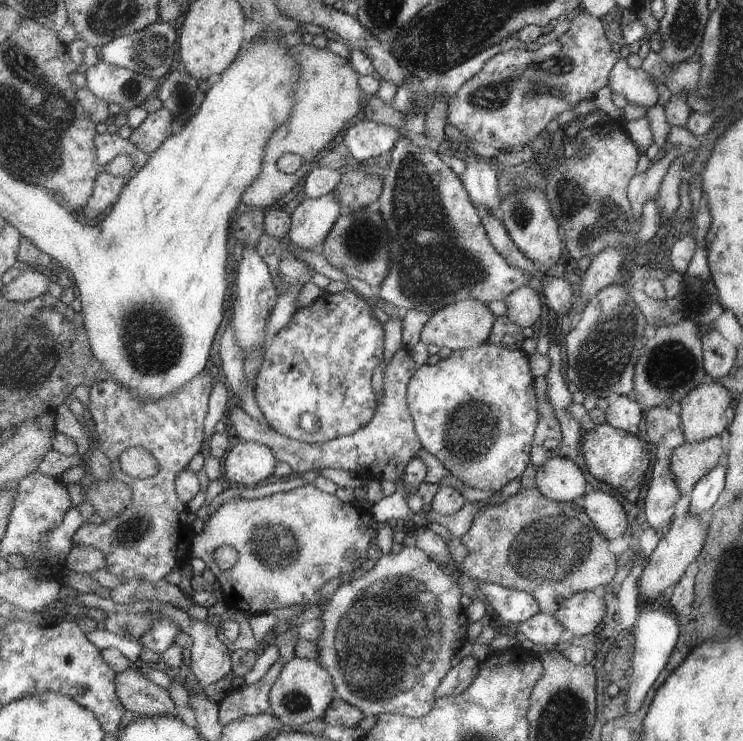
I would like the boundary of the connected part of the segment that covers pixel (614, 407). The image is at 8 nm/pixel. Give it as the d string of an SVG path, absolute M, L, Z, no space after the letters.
M620 395L605 410L606 421L615 428L639 436L639 424L643 420L643 410L637 399L629 400L627 395Z

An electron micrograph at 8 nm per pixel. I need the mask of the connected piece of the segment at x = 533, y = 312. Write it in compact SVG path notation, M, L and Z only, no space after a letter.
M522 286L506 298L505 315L520 327L533 326L543 314L541 298L543 294L539 294L529 286Z

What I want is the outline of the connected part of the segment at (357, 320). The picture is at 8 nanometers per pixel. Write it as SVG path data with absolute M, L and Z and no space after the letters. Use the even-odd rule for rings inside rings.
M350 288L340 293L321 294L307 307L295 311L291 322L272 338L252 384L268 424L278 433L303 443L324 443L353 434L374 419L378 401L371 380L375 368L385 362L386 329L375 318L372 304ZM303 412L313 412L318 417L320 428L317 432L311 434L301 428Z

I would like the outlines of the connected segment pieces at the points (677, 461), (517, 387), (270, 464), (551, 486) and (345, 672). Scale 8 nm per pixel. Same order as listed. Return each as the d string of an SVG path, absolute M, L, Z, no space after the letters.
M719 436L674 448L669 460L682 494L692 493L701 479L724 462L724 454Z
M489 342L475 348L453 351L447 359L419 367L410 380L408 404L423 448L466 486L499 492L511 480L519 480L531 464L540 410L529 356L523 351Z
M239 440L238 443L225 454L224 475L234 486L242 484L245 487L261 485L263 480L271 478L275 474L278 458L271 448L264 444Z
M553 457L536 472L536 487L549 499L577 503L590 489L583 470L567 457Z
M413 545L402 548L398 553L388 553L373 565L370 565L363 571L353 575L350 582L340 585L340 587L331 596L330 601L324 606L320 618L324 623L323 632L317 639L319 645L319 656L315 659L322 664L334 678L337 696L358 706L367 717L376 717L383 713L395 713L398 715L407 715L414 719L420 719L427 716L436 707L436 690L453 666L453 656L457 655L462 646L467 641L467 618L466 608L461 604L463 598L462 586L451 580L450 571L435 559L431 558L424 550Z

